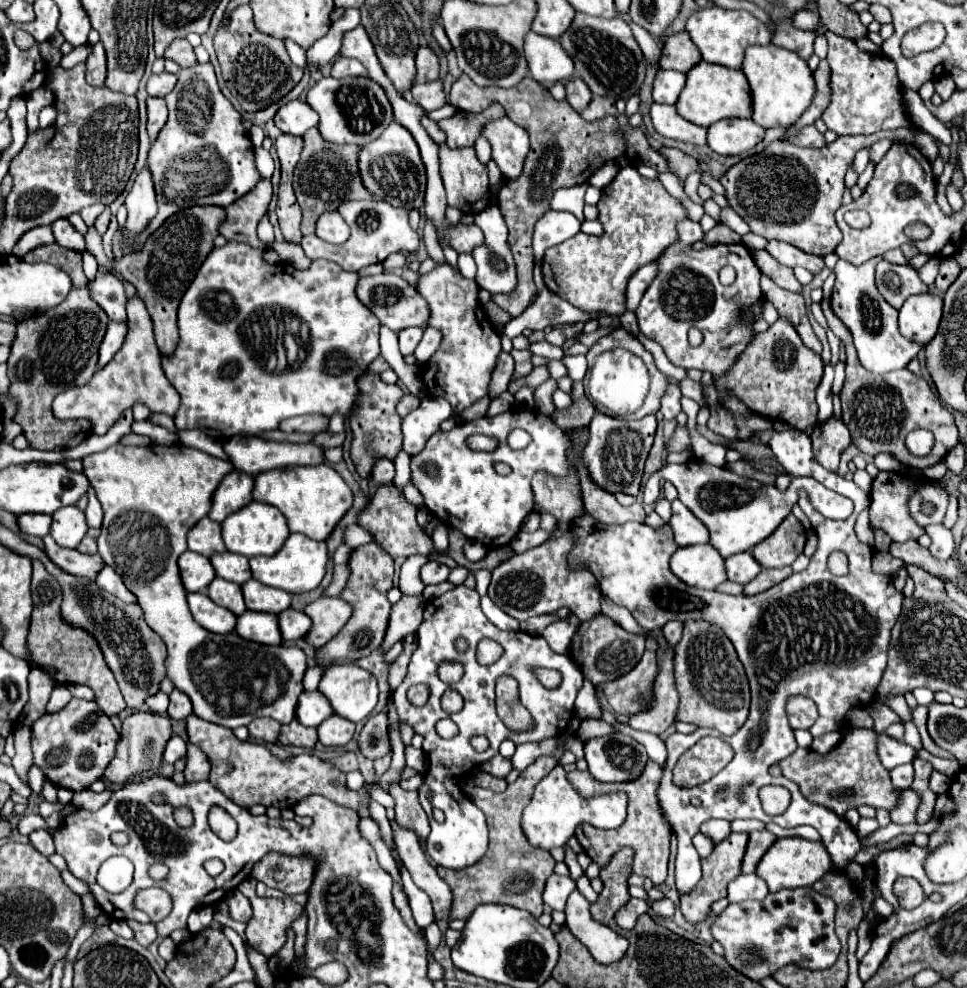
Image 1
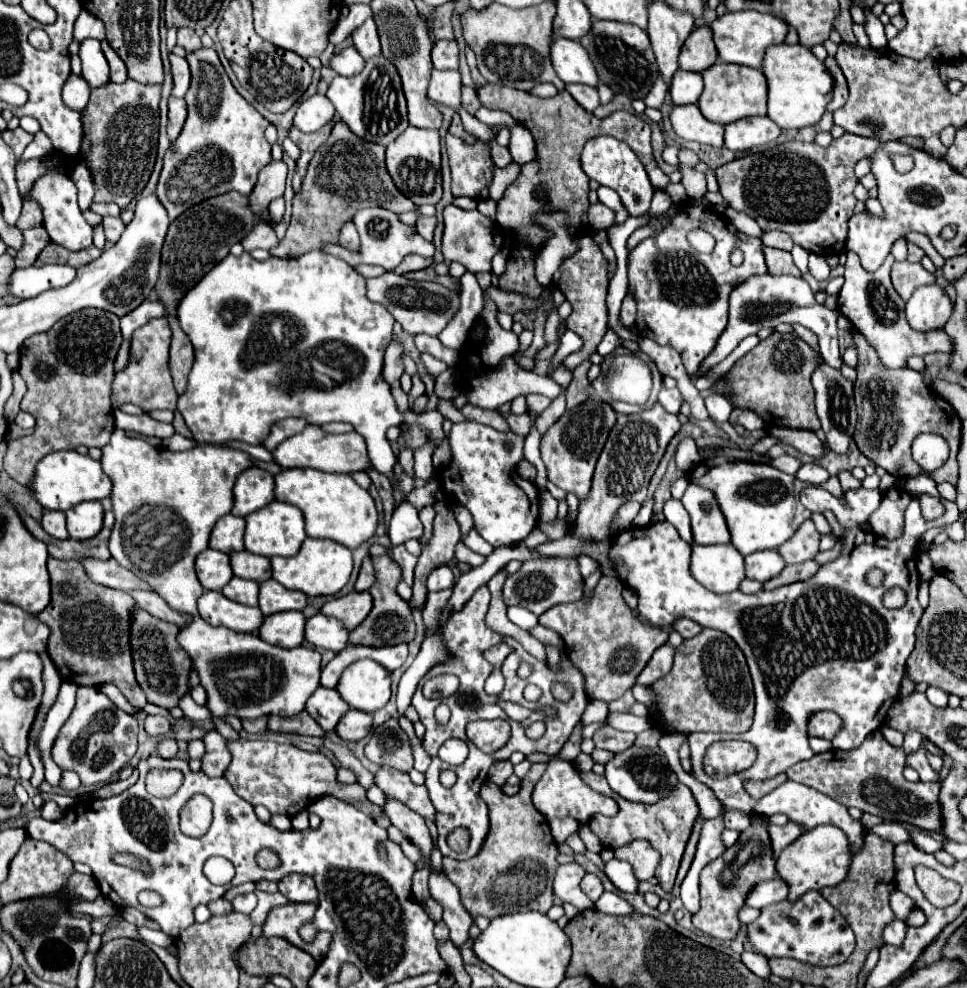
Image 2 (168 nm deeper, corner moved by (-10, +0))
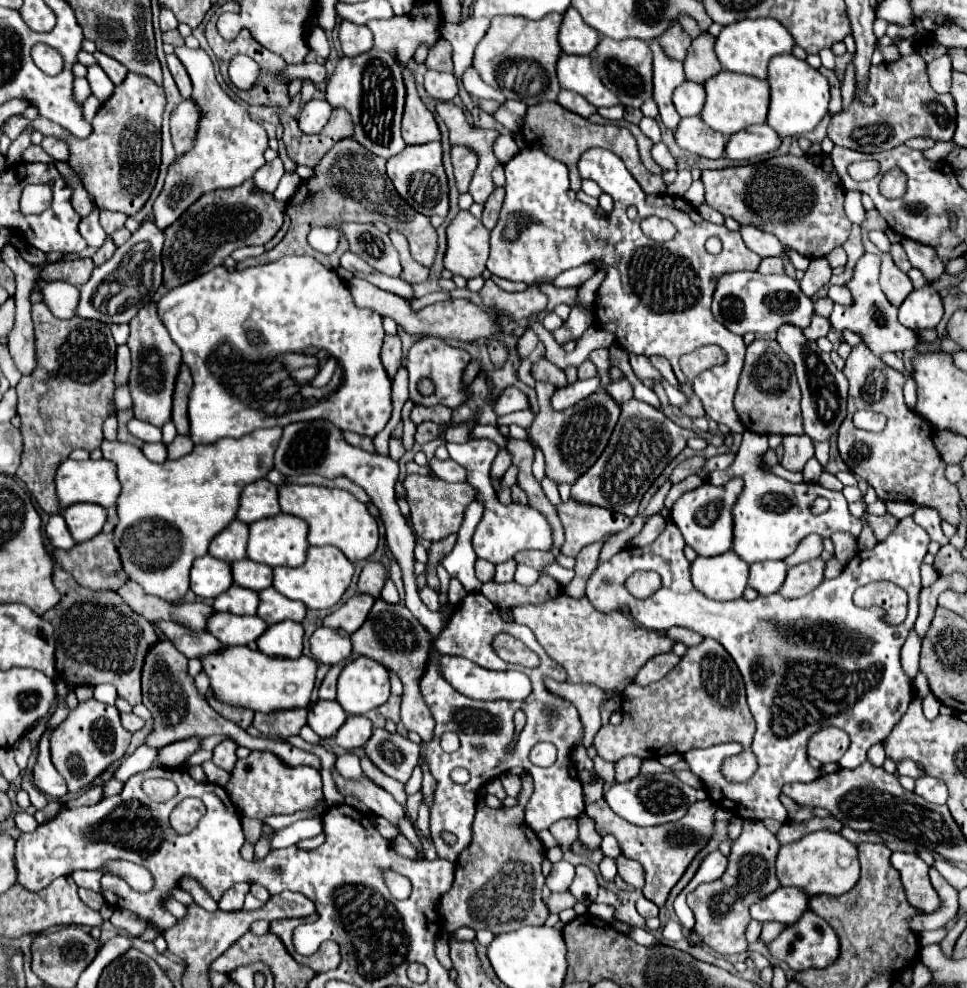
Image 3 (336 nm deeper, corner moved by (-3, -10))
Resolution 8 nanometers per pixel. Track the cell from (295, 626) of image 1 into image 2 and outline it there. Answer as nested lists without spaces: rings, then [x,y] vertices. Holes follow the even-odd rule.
[[[316,614],[306,622],[306,640],[316,648],[326,648],[336,654],[348,646],[348,634],[340,620],[324,614]]]

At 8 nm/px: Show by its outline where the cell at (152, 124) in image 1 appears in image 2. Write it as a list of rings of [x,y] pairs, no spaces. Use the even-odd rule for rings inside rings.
[[[170,98],[170,104],[168,104],[170,112],[168,112],[168,136],[170,140],[176,140],[176,136],[180,134],[182,126],[184,126],[184,120],[186,120],[186,102],[182,98]]]

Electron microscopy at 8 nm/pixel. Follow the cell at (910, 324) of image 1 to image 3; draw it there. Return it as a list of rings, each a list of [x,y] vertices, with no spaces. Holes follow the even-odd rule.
[[[927,284],[925,288],[919,288],[919,290],[913,290],[905,302],[901,304],[899,308],[899,322],[911,330],[927,330],[927,328],[935,328],[943,318],[943,304],[941,304],[941,296],[937,294],[937,290]]]

